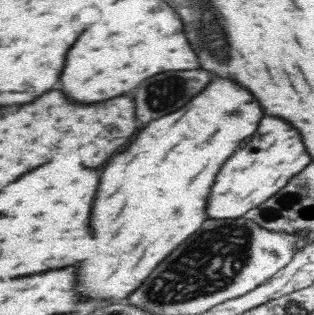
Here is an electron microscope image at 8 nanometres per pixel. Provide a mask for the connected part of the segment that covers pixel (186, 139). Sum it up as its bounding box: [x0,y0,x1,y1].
[80,77,264,297]

